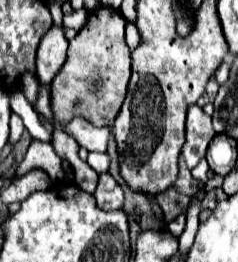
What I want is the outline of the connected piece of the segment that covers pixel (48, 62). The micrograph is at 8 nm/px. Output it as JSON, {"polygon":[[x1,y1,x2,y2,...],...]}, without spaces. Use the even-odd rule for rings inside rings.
{"polygon":[[52,27,42,37,36,55,36,77,40,83,50,85,50,81,56,77,56,73,66,61,66,49,68,49,68,41,64,37,62,27]]}

